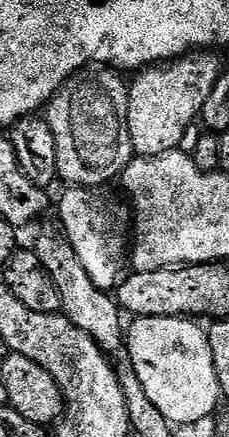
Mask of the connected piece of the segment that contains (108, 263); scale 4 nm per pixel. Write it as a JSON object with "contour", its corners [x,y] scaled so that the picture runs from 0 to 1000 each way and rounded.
{"contour":[[[310,426],[288,437],[293,442],[249,458],[258,503],[275,510],[271,538],[288,540],[319,572],[336,572],[354,609],[371,609],[389,636],[406,636],[406,654],[424,654],[450,668],[485,668],[537,638],[563,604],[563,524],[581,513],[576,487],[533,455],[480,458],[467,449],[432,449],[450,444],[393,430]]]}

